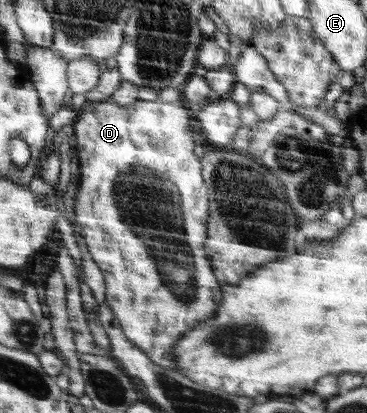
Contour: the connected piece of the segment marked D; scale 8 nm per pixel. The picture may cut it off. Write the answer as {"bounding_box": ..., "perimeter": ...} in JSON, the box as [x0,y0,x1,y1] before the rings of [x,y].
{"bounding_box":[73,98,221,370],"perimeter":[[[111,98],[106,101],[86,101],[82,106],[81,113],[77,114],[74,127],[76,145],[73,149],[79,161],[77,205],[75,205],[76,224],[81,228],[81,235],[85,239],[87,249],[93,258],[93,262],[101,269],[106,284],[106,304],[113,312],[117,322],[122,326],[122,331],[131,342],[147,354],[155,363],[169,370],[176,370],[176,362],[172,350],[174,344],[193,326],[203,322],[205,318],[213,318],[217,304],[221,302],[221,288],[217,278],[213,276],[209,262],[205,258],[205,248],[203,242],[207,237],[206,222],[208,221],[208,189],[201,178],[201,165],[199,158],[195,156],[193,148],[193,136],[191,136],[191,126],[189,126],[189,116],[187,110],[183,110],[185,104],[183,100],[177,102],[163,102],[156,99],[147,101],[137,99],[127,106],[119,106]]]}

